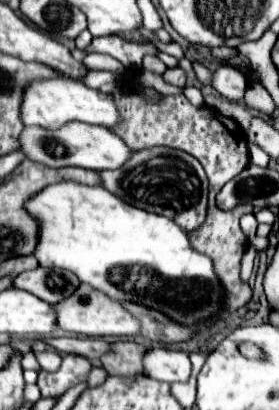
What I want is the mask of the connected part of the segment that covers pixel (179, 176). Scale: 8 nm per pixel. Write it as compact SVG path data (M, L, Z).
M148 147L144 151L134 151L132 159L120 169L98 171L102 187L124 199L126 203L140 207L144 211L164 215L184 231L194 231L204 223L206 203L208 203L208 179L202 165L188 153L170 147Z

